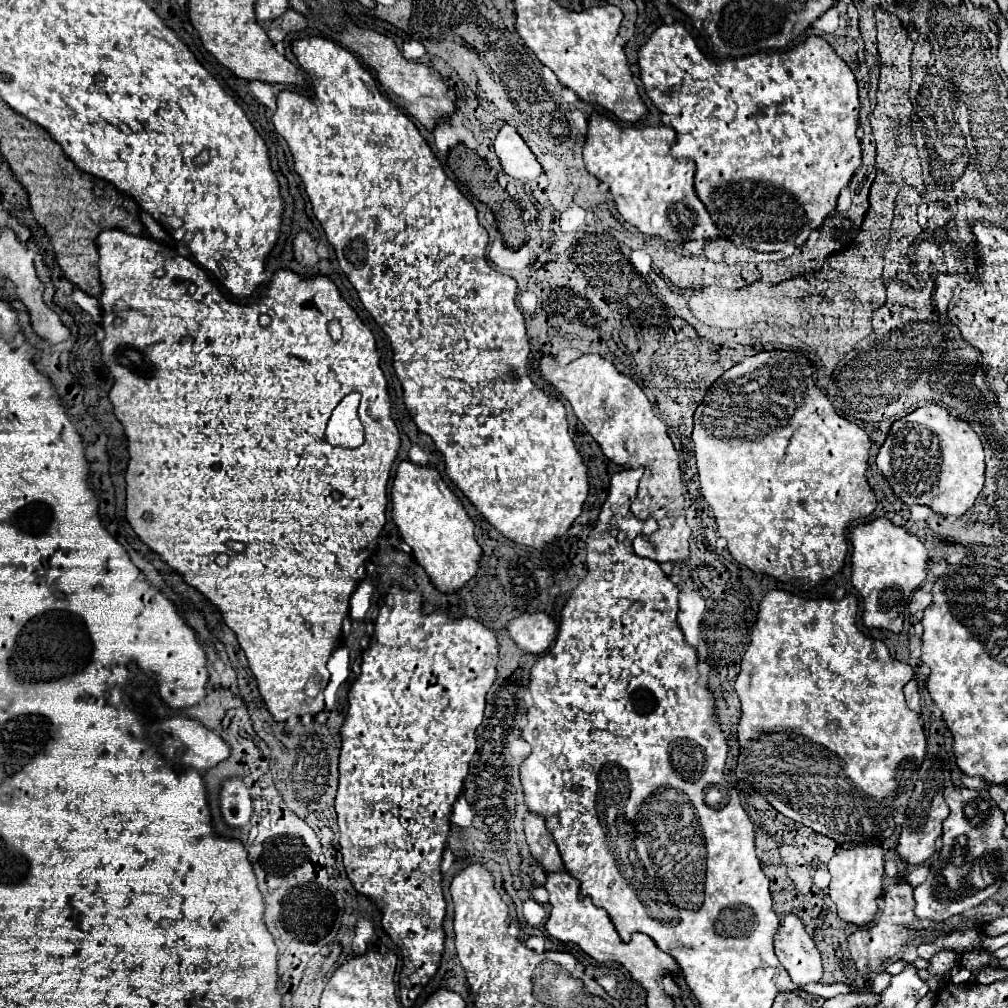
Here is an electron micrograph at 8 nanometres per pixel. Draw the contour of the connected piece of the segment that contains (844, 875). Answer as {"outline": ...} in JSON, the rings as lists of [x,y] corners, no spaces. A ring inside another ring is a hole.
{"outline":[[[854,846],[832,856],[828,870],[832,874],[830,898],[838,908],[838,916],[854,926],[868,926],[878,912],[878,898],[884,892],[884,854],[880,846]]]}

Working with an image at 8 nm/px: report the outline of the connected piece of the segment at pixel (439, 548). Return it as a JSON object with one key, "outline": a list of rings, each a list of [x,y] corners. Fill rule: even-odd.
{"outline":[[[402,462],[392,484],[392,518],[398,526],[400,538],[412,546],[416,562],[428,572],[434,588],[452,594],[462,590],[476,568],[480,568],[482,548],[474,538],[474,522],[468,518],[462,502],[444,484],[440,472],[432,466],[416,466]]]}

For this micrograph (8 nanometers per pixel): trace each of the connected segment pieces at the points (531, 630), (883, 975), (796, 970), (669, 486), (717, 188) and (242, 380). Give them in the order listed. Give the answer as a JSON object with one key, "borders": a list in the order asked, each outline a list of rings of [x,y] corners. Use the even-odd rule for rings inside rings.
{"borders":[[[[534,612],[514,618],[508,624],[512,640],[530,654],[542,654],[558,636],[556,620],[546,612]]],[[[881,972],[879,973],[876,978],[874,979],[870,992],[875,994],[880,994],[886,986],[890,983],[890,980],[892,979],[892,975],[890,975],[887,972]]],[[[786,914],[780,920],[774,940],[774,952],[794,984],[804,986],[820,980],[822,976],[820,952],[814,940],[806,934],[804,924],[798,916]]],[[[584,354],[568,366],[560,366],[552,356],[544,356],[538,366],[538,376],[572,404],[574,414],[600,444],[610,462],[624,468],[644,468],[632,514],[638,520],[654,518],[658,530],[648,538],[634,538],[634,552],[658,564],[686,560],[690,528],[686,524],[678,452],[668,436],[668,426],[652,410],[642,388],[632,378],[620,374],[614,364],[600,354]]],[[[674,22],[670,26],[658,26],[648,42],[640,48],[638,54],[638,68],[640,68],[640,80],[646,90],[646,96],[652,100],[652,104],[672,116],[670,126],[676,130],[676,142],[670,148],[670,154],[674,158],[684,158],[684,160],[694,160],[696,162],[696,172],[694,172],[694,188],[696,194],[700,196],[702,204],[708,208],[708,214],[712,216],[714,224],[720,228],[722,236],[732,240],[734,244],[758,250],[758,252],[780,252],[784,246],[802,246],[810,232],[820,228],[824,218],[836,208],[838,194],[844,186],[850,184],[854,172],[860,166],[860,140],[856,138],[858,130],[858,112],[860,112],[860,100],[858,100],[858,84],[848,68],[848,64],[832,50],[832,46],[818,36],[808,36],[802,44],[790,50],[778,50],[778,52],[758,52],[752,56],[744,58],[728,58],[717,62],[706,58],[694,38],[688,34],[688,30],[680,24]]],[[[106,230],[106,232],[102,232],[102,234],[98,236],[98,254],[100,254],[98,266],[100,266],[100,280],[102,280],[102,296],[100,296],[100,304],[102,304],[102,328],[104,328],[104,332],[106,332],[106,338],[104,338],[102,344],[100,344],[100,346],[102,346],[102,362],[104,362],[104,366],[112,372],[112,376],[116,378],[116,382],[114,382],[114,386],[112,386],[112,390],[110,390],[110,402],[114,404],[114,414],[116,414],[116,418],[118,418],[118,420],[122,422],[122,426],[124,426],[124,434],[126,434],[126,438],[128,438],[128,452],[130,452],[130,462],[128,462],[128,470],[126,470],[126,518],[128,518],[130,526],[134,528],[134,532],[138,534],[138,538],[140,538],[146,546],[150,546],[150,548],[152,548],[152,550],[154,550],[154,552],[156,552],[174,572],[178,572],[178,574],[184,578],[186,584],[190,584],[190,586],[194,586],[198,592],[202,592],[202,594],[220,610],[220,614],[222,614],[226,626],[236,634],[238,644],[240,644],[240,648],[244,650],[244,654],[246,654],[246,658],[248,658],[248,668],[250,668],[250,672],[252,672],[254,678],[256,678],[258,692],[260,692],[260,696],[262,696],[262,700],[264,700],[268,712],[272,714],[272,718],[274,718],[276,722],[286,722],[290,716],[304,716],[304,714],[316,716],[318,712],[324,710],[324,694],[320,692],[316,700],[310,700],[310,708],[308,708],[308,698],[304,696],[302,688],[304,688],[306,680],[308,680],[310,676],[314,676],[314,674],[320,676],[322,688],[328,684],[330,674],[328,674],[326,664],[328,664],[328,658],[330,658],[332,650],[334,650],[336,644],[342,640],[342,622],[344,622],[344,618],[348,616],[348,610],[350,610],[350,596],[352,596],[352,592],[356,590],[356,586],[358,586],[358,582],[360,582],[358,568],[366,568],[368,558],[370,558],[370,556],[376,552],[376,548],[378,548],[378,536],[380,536],[380,532],[382,532],[382,528],[384,528],[384,524],[386,524],[386,504],[388,504],[386,486],[388,486],[388,480],[390,480],[392,464],[394,464],[394,460],[396,460],[396,456],[398,456],[398,450],[400,450],[400,432],[398,432],[398,428],[396,428],[396,424],[394,424],[394,420],[392,420],[392,412],[390,412],[392,404],[390,404],[390,396],[388,396],[384,372],[380,370],[380,354],[378,354],[378,348],[376,348],[376,340],[374,340],[372,332],[370,332],[370,330],[362,324],[362,320],[356,316],[356,312],[348,306],[348,302],[340,296],[340,292],[338,292],[338,288],[334,286],[334,282],[328,280],[326,276],[316,276],[316,278],[304,280],[304,278],[300,278],[300,276],[294,274],[294,272],[280,270],[280,272],[274,274],[272,282],[270,282],[268,288],[262,292],[262,296],[258,298],[258,302],[240,306],[236,300],[230,300],[224,292],[220,292],[220,290],[212,284],[212,280],[208,278],[208,274],[206,274],[202,268],[198,268],[192,260],[182,258],[176,250],[166,248],[164,244],[154,242],[152,238],[146,238],[146,236],[130,236],[130,234],[124,234],[124,232],[120,232],[120,230]],[[332,320],[338,320],[338,322],[342,324],[342,340],[340,340],[340,342],[334,342],[332,336],[330,336],[330,332],[328,332],[328,322],[332,322]],[[350,392],[360,392],[360,394],[362,394],[362,400],[360,400],[360,406],[358,406],[358,416],[360,416],[360,420],[362,420],[362,424],[364,424],[364,432],[366,432],[366,444],[360,446],[360,448],[356,448],[356,450],[334,448],[334,446],[330,446],[330,444],[326,444],[326,442],[322,440],[324,430],[326,430],[326,424],[328,424],[328,420],[330,420],[330,416],[332,416],[332,410],[334,410],[334,408],[342,402],[342,398],[344,398],[346,394],[350,394]],[[228,540],[242,542],[242,544],[246,546],[246,552],[240,552],[240,554],[238,554],[238,552],[230,550],[230,548],[228,548]]]]}

